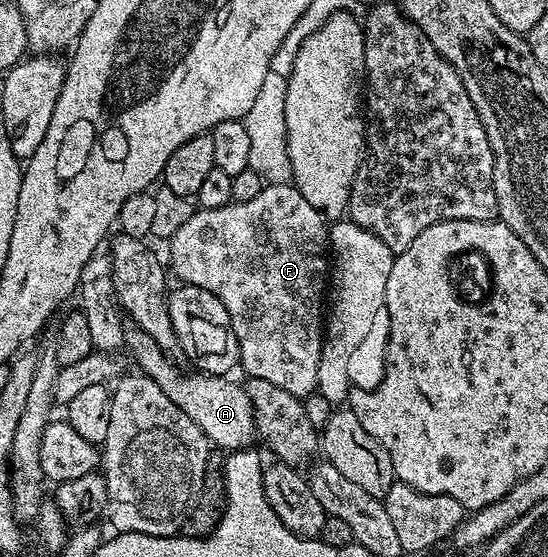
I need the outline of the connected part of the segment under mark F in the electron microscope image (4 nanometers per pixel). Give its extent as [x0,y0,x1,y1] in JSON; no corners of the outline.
[168,182,331,398]

